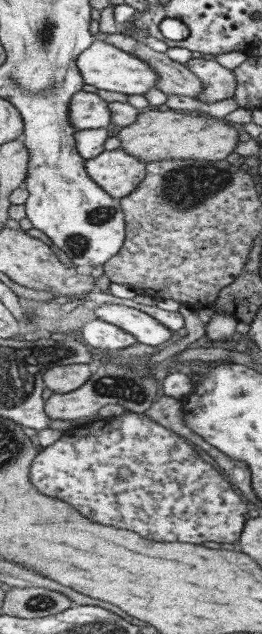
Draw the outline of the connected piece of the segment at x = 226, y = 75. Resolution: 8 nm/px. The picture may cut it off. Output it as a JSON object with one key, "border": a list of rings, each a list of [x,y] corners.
{"border":[[[198,56],[186,61],[185,66],[200,80],[201,92],[195,97],[200,103],[212,104],[233,97],[235,79],[232,70]]]}

